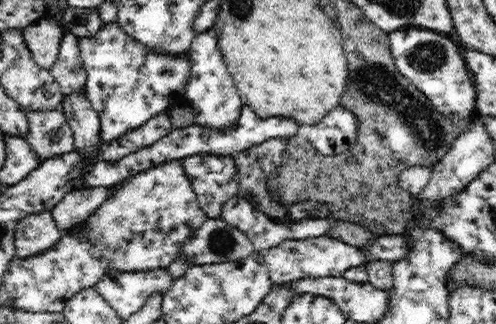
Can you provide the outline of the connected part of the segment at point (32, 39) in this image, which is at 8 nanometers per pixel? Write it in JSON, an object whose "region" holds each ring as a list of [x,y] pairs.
{"region":[[[50,16],[22,28],[22,33],[26,38],[26,47],[30,48],[34,61],[40,67],[49,69],[54,66],[65,29],[58,17]]]}

